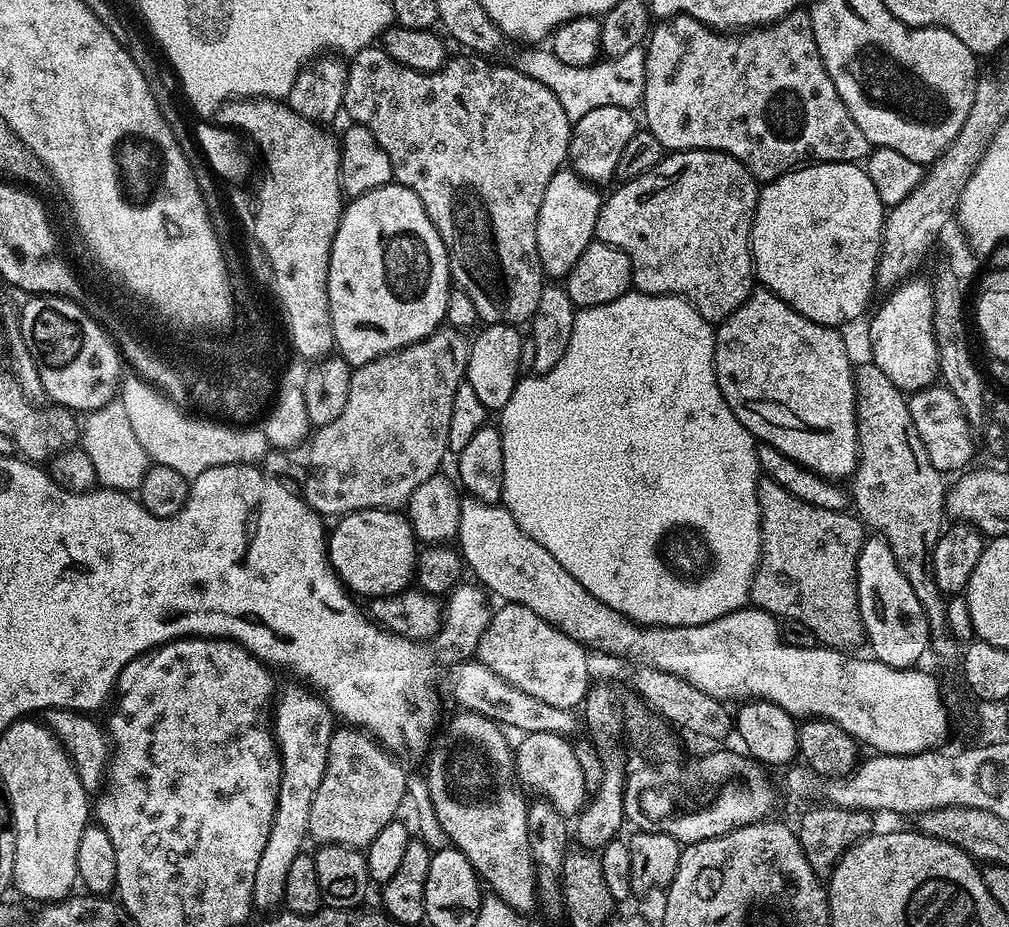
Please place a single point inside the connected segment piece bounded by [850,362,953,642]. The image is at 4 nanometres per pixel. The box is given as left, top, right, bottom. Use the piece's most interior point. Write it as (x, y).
(898, 492)

